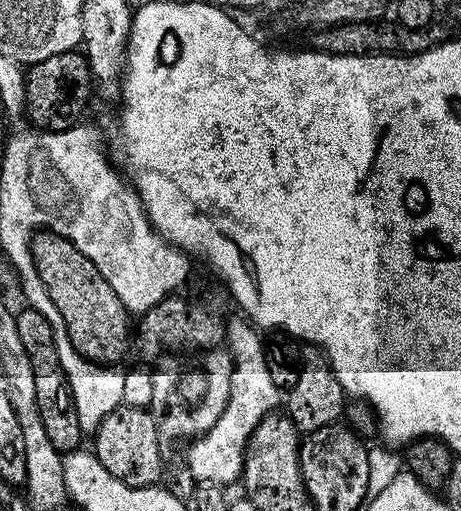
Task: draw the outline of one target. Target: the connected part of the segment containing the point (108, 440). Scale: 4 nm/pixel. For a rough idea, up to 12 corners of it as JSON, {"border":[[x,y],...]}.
{"border":[[151,410],[99,421],[98,461],[128,487],[157,486],[162,436]]}

